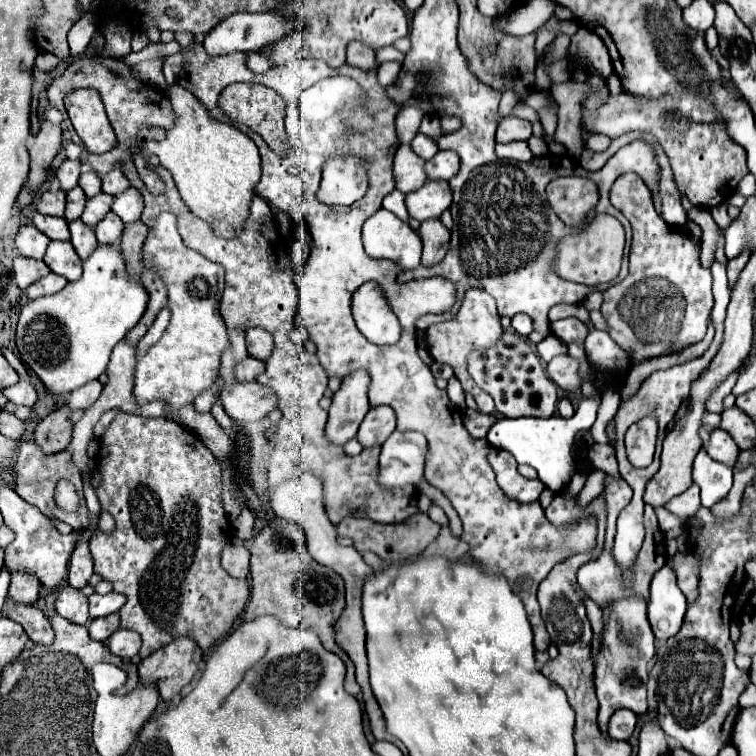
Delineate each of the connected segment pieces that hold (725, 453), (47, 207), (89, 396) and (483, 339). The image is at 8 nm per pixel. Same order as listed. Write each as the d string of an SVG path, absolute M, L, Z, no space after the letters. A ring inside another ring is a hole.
M723 429L711 431L711 439L709 439L705 449L715 461L721 461L721 463L731 465L731 467L737 463L737 457L739 457L739 451L741 451L737 447L737 443L733 441L733 437L729 433L725 433Z
M45 191L37 203L37 211L41 215L53 215L53 217L63 217L63 211L65 211L65 193L63 191L57 191L57 193L51 193L51 191Z
M89 381L87 385L75 389L73 393L69 393L69 399L67 399L67 405L77 411L77 409L87 409L89 405L93 405L97 401L97 397L101 395L103 391L103 385L99 381Z
M469 289L465 293L463 305L461 305L455 319L439 323L439 325L431 325L427 329L427 345L429 345L429 351L431 351L433 359L439 361L439 363L451 365L455 369L455 377L461 381L461 387L473 395L479 411L489 413L489 415L495 411L495 403L493 403L491 395L487 395L483 389L479 389L475 385L475 381L471 379L471 375L467 373L467 355L473 349L493 347L499 341L501 333L503 333L503 327L499 323L499 313L497 313L497 307L495 307L495 299L489 293L485 293L483 289Z

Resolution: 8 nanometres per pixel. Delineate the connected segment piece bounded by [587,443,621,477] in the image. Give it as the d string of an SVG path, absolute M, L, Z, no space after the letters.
M593 445L589 449L589 455L587 455L593 463L593 467L597 469L603 469L605 473L613 475L613 477L621 477L619 475L619 469L617 469L617 461L615 461L615 455L613 455L613 449L609 445Z

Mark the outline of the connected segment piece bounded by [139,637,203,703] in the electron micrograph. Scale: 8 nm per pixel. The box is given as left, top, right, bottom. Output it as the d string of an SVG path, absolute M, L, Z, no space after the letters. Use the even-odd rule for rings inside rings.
M179 637L139 663L141 683L157 685L163 701L171 701L191 683L203 651L191 637Z

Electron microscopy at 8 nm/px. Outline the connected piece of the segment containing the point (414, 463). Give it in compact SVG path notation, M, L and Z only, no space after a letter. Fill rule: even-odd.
M393 431L381 445L379 455L379 485L381 489L403 489L407 485L419 487L425 479L427 441L421 433Z

